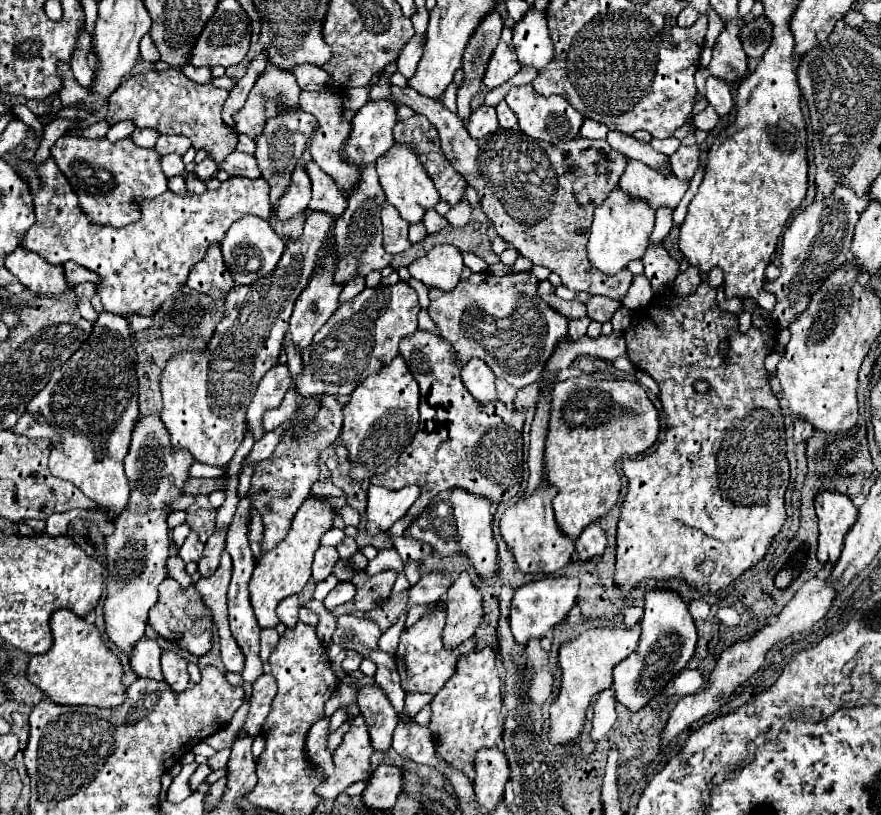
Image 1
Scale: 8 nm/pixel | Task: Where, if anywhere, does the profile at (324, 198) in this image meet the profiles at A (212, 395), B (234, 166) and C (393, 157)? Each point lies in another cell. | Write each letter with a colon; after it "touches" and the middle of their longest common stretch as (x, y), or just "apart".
A: touches (323, 211)
B: apart
C: apart

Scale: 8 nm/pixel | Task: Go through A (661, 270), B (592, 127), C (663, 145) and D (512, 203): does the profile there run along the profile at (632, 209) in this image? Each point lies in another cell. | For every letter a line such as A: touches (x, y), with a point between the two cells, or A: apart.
A: touches (644, 252)
B: apart
C: apart
D: touches (588, 238)

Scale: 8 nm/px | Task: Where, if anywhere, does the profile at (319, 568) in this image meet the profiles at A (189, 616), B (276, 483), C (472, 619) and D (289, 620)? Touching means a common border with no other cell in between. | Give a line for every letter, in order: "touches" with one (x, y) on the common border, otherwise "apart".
A: apart
B: apart
C: apart
D: apart

